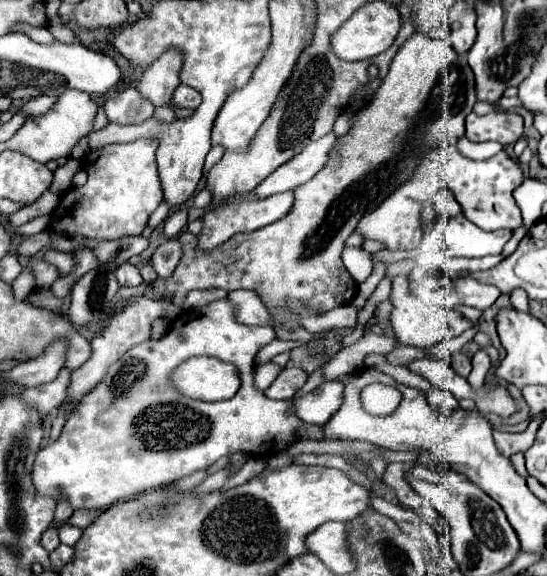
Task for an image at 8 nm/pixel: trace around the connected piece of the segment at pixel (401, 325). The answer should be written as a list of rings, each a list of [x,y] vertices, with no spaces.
[[[396,275],[392,279],[392,295],[390,301],[394,305],[392,311],[392,327],[396,333],[396,339],[404,345],[414,345],[414,347],[422,347],[422,349],[430,349],[440,341],[452,339],[462,335],[466,329],[472,327],[472,323],[458,311],[454,309],[444,309],[444,307],[436,307],[436,305],[424,305],[420,299],[416,299],[414,295],[408,293],[408,285],[406,285],[406,275]]]

